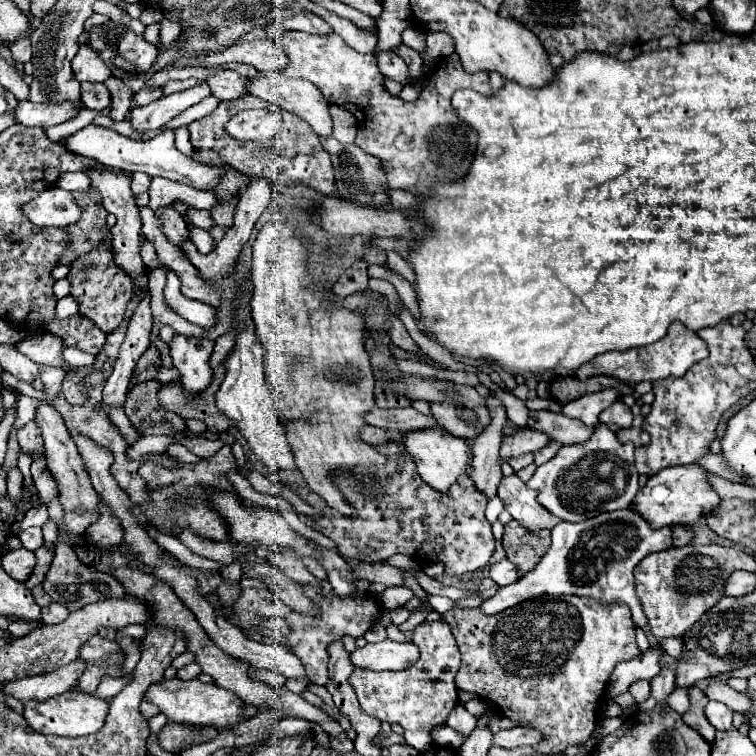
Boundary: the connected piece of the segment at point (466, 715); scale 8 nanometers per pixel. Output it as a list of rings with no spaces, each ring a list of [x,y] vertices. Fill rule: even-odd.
[[[458,704],[458,706],[454,706],[454,710],[450,712],[446,724],[452,726],[452,728],[456,728],[456,730],[460,730],[460,732],[464,732],[464,734],[468,734],[468,732],[472,732],[474,726],[478,724],[478,718],[474,718],[474,716],[464,708],[464,704]]]

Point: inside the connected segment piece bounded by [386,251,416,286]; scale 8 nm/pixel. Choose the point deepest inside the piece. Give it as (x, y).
(395, 262)

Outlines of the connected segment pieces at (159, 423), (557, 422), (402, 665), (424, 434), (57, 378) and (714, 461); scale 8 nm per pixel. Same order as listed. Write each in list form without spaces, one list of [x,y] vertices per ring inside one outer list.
[[[140,382],[128,390],[124,412],[130,418],[132,426],[140,434],[154,434],[154,436],[174,436],[186,432],[186,424],[174,412],[162,408],[158,404],[156,392],[160,382]]]
[[[536,410],[530,414],[528,426],[534,430],[548,432],[552,440],[558,440],[562,444],[578,444],[590,438],[594,428],[582,426],[582,422],[566,418],[562,412],[554,414],[548,410]]]
[[[382,640],[376,644],[366,644],[350,654],[350,662],[358,668],[368,670],[406,670],[418,660],[418,646],[412,642]]]
[[[430,428],[430,430],[422,430],[422,432],[410,432],[404,438],[404,446],[414,456],[420,478],[426,484],[430,484],[432,488],[436,488],[438,492],[442,492],[442,494],[448,494],[450,486],[462,474],[466,474],[466,466],[470,462],[466,440],[456,438],[456,436],[452,436],[452,434],[448,434],[448,432],[440,430],[440,428]]]
[[[40,364],[38,368],[40,368],[40,380],[44,382],[46,398],[50,398],[50,402],[56,402],[60,396],[60,386],[62,386],[66,370],[56,366],[44,366],[44,364]]]
[[[708,452],[708,454],[704,454],[702,460],[698,460],[698,464],[700,464],[702,468],[706,468],[708,472],[714,472],[714,474],[718,474],[718,476],[722,476],[722,478],[732,480],[732,482],[740,482],[740,480],[736,478],[736,474],[732,474],[730,470],[726,470],[726,466],[724,466],[724,462],[722,462],[720,458],[722,458],[722,456]]]

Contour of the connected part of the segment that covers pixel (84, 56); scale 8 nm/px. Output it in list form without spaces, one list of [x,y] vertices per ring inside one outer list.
[[[80,44],[80,50],[72,60],[72,70],[78,82],[106,82],[112,76],[110,68],[102,62],[98,52],[86,44]]]

